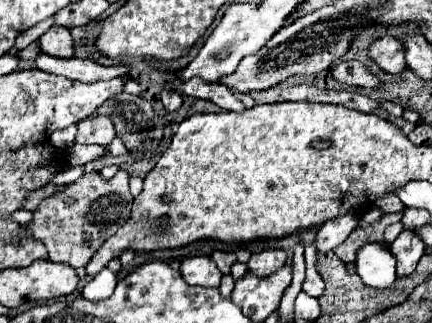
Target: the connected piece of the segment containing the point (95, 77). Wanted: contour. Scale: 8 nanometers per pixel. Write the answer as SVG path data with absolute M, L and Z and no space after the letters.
M39 53L35 57L35 65L39 71L53 73L53 75L63 75L73 81L99 81L99 79L113 79L113 77L123 77L127 73L127 67L105 67L97 65L91 59L59 59L59 57L49 57L45 53Z

